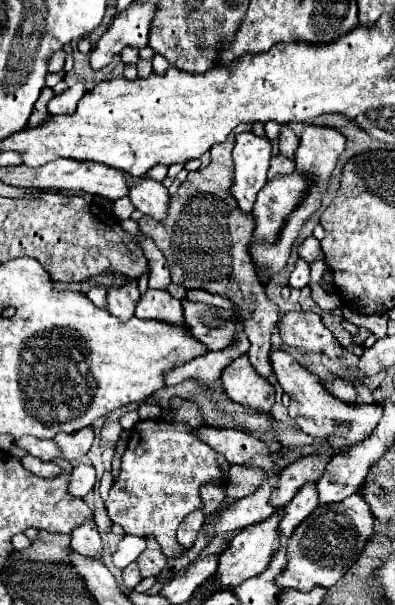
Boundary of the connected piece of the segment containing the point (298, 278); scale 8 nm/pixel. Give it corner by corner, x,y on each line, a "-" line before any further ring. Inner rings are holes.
299,259
293,273
291,273
291,277
289,277
289,287
303,289
307,285
309,285
309,265
303,259

